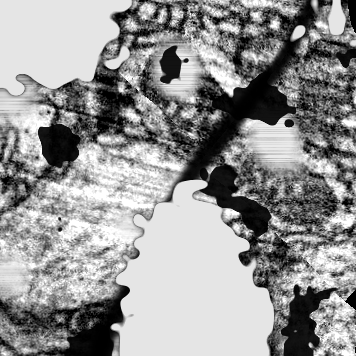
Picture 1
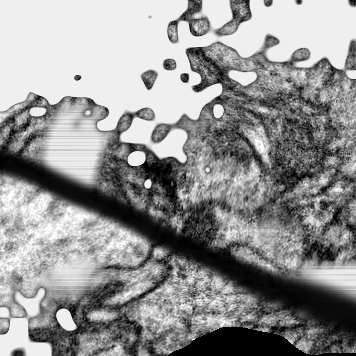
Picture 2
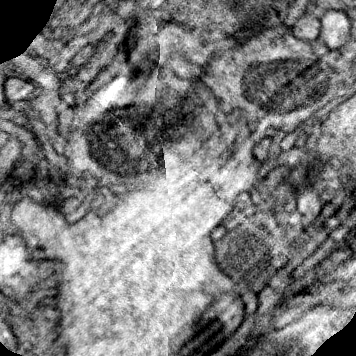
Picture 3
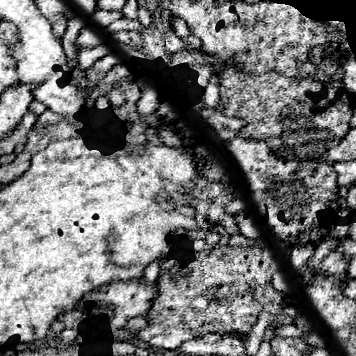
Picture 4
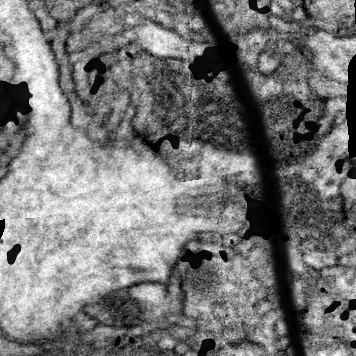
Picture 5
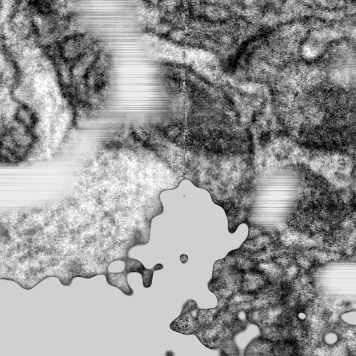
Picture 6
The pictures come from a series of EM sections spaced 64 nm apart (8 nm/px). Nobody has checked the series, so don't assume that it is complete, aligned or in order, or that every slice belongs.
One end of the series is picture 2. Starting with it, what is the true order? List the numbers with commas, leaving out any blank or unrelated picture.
2, 4, 5, 6, 3, 1

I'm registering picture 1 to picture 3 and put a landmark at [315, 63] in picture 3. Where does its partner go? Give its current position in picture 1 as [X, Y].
[326, 190]

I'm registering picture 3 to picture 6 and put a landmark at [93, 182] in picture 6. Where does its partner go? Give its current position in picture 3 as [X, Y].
[120, 247]

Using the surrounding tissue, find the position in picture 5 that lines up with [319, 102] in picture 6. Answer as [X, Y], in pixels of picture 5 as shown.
[274, 114]

